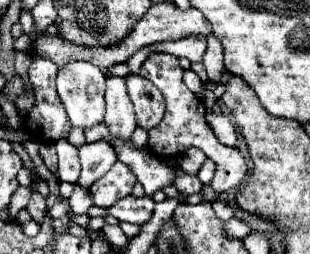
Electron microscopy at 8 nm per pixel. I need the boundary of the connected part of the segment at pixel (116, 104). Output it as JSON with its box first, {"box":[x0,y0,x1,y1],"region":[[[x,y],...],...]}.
{"box":[104,77,138,141],"region":[[[106,77],[106,117],[104,117],[104,123],[110,129],[110,133],[122,141],[128,141],[138,127],[132,101],[126,93],[126,79],[124,77]]]}

